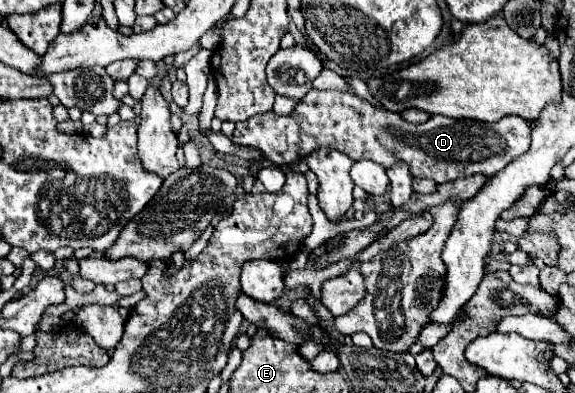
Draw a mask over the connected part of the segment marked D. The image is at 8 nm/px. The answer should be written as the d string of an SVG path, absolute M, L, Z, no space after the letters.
M309 90L289 116L267 112L237 124L231 142L259 150L277 166L291 166L317 148L333 148L351 160L373 160L383 168L403 162L413 178L431 178L443 184L459 176L493 176L493 172L529 150L529 134L529 122L519 116L503 116L493 124L431 116L423 124L411 124L401 114L377 108L353 92Z

